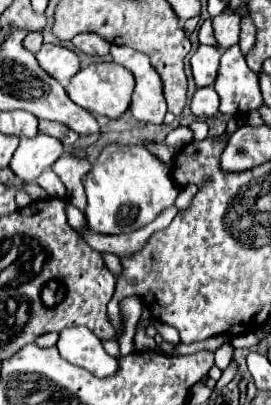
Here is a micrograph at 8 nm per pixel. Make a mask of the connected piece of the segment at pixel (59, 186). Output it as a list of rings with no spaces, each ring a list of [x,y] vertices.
[[[51,169],[41,173],[41,177],[37,179],[37,185],[41,185],[49,193],[49,197],[65,197],[65,185]]]

